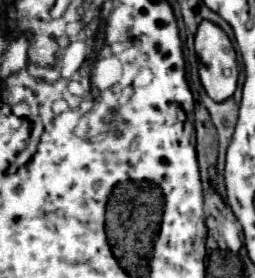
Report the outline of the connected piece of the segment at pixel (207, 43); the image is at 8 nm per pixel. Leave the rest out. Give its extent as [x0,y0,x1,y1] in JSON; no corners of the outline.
[196,21,238,101]

